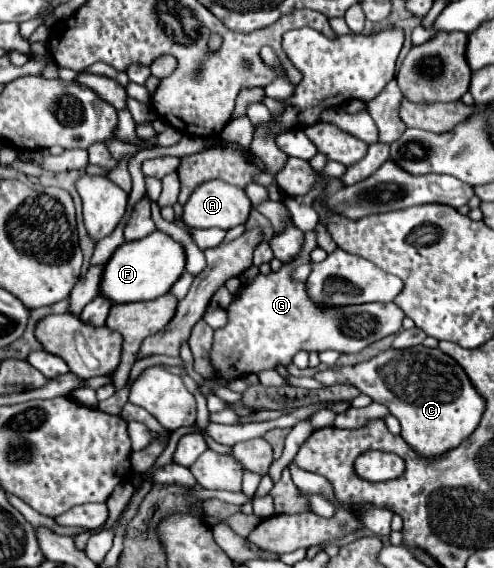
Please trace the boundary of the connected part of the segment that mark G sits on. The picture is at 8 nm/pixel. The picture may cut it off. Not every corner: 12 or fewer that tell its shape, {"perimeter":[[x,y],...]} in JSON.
{"perimeter":[[293,271],[241,285],[201,395],[299,351],[359,353],[401,329],[395,303],[317,305]]}

